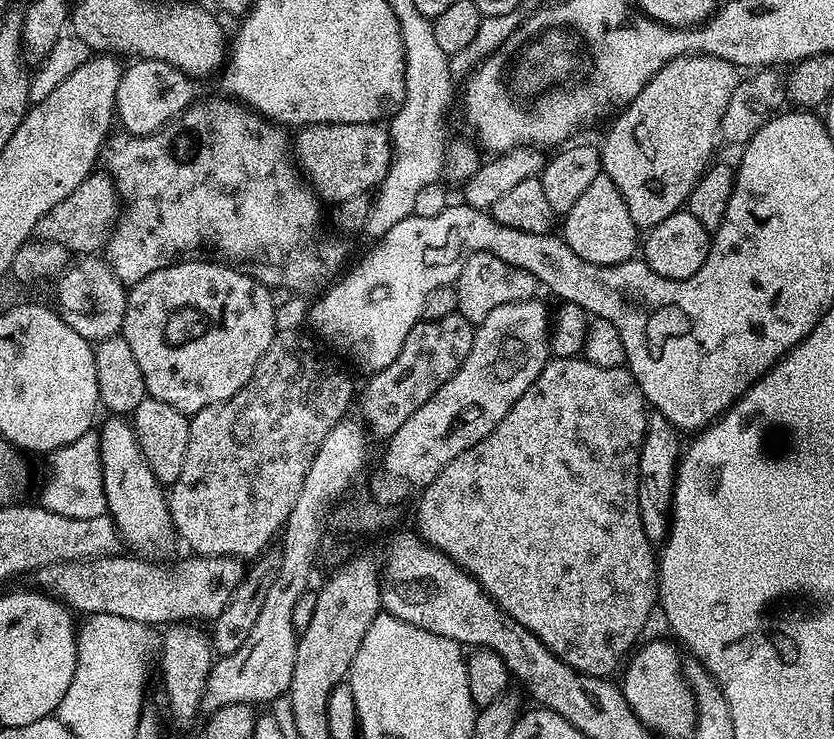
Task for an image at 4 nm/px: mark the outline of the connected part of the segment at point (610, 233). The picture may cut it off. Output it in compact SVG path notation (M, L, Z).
M601 174L586 186L578 202L563 217L562 235L572 250L584 261L598 265L616 265L631 259L638 250L640 230L626 210L626 202L610 177Z

